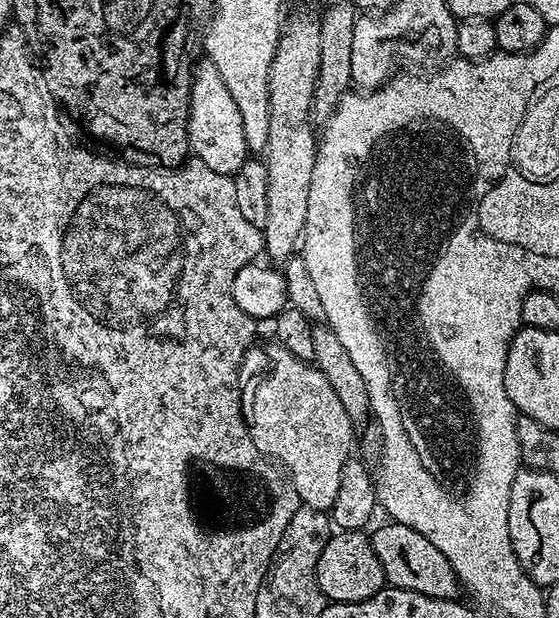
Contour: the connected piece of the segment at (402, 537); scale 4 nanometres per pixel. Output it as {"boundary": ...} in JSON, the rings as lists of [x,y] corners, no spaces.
{"boundary":[[[384,521],[376,532],[371,532],[370,538],[374,553],[378,556],[378,565],[382,565],[387,586],[422,593],[435,599],[456,599],[461,594],[460,578],[454,573],[446,557],[442,557],[442,553],[434,549],[434,545],[430,545],[430,541],[422,537],[422,533],[418,533],[418,529]]]}

